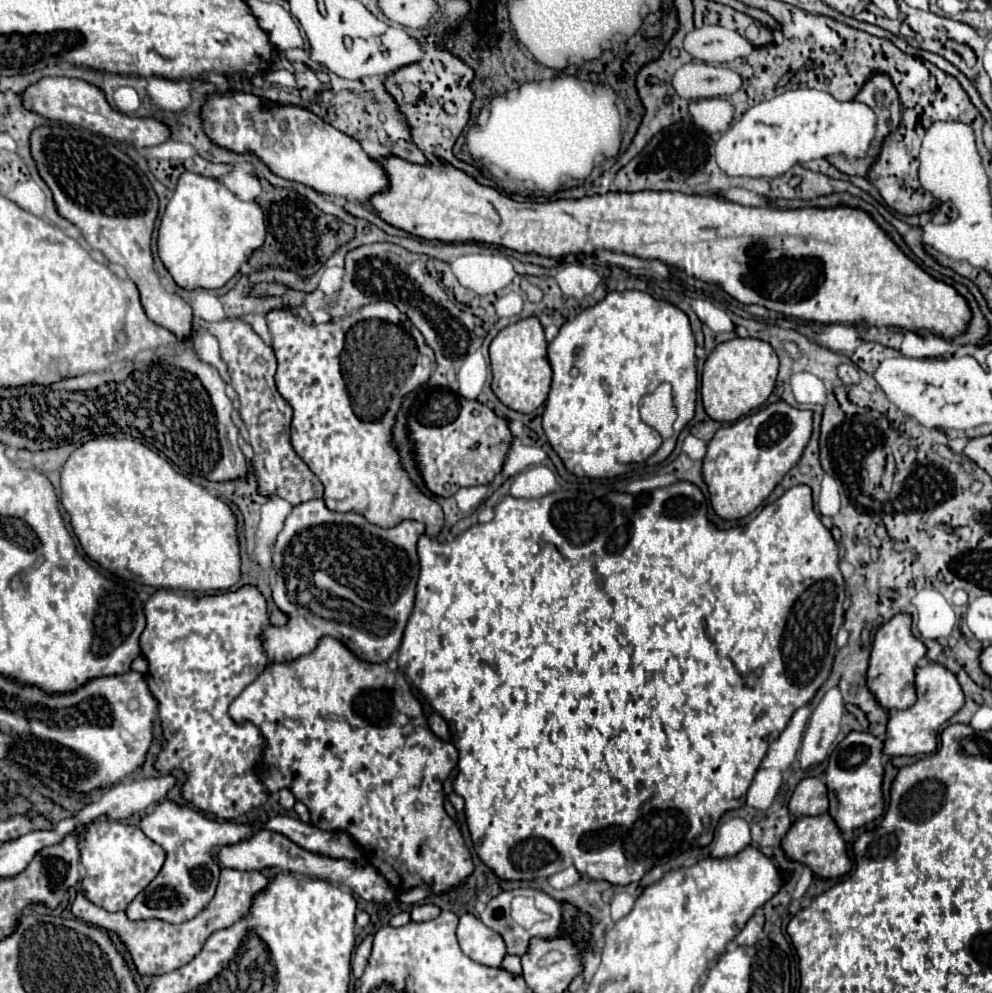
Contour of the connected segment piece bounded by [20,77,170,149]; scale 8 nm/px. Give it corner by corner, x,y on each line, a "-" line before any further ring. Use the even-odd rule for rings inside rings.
42,77
40,81
28,85
22,93
22,105
24,109
38,113
46,119
52,121
62,121
68,125
76,125
76,127
84,127
96,135
104,135
110,137
114,141
120,143
128,143
134,149
142,149
142,147
152,147
152,145
160,145
164,141
170,139
170,127
162,121
158,121
156,117
128,117
122,115
120,111
112,109
110,103
104,97
104,91
98,89
96,85
90,85
82,79
70,79
70,77

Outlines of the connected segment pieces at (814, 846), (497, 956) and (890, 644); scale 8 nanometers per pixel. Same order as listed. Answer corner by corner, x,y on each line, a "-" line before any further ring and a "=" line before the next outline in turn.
822,813
816,817
802,817
802,819
794,821
782,841
782,847
790,859
808,865
814,871
814,875
824,877
824,879
842,877
852,867
852,861
850,861
848,849
846,849
846,841
842,839
838,825
834,823
834,819
828,813
=
464,913
460,917
456,935
458,935
458,943
460,943
462,951
470,959
474,959
482,965
488,965
488,967
502,965
502,959
506,957
504,939
496,931
486,927
478,917
=
896,615
886,621
872,643
870,665
868,665
868,689
876,695
882,707
886,709
906,709
916,703
916,683
914,673
920,659
926,655
926,645
912,635
912,617

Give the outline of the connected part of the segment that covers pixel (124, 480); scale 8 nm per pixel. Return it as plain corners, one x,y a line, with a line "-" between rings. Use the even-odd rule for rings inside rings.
103,435
102,437
92,437
90,441
82,443
78,449
74,449
70,453
70,457
66,459
66,463
62,465
62,473
60,473
60,487
62,487
62,495
60,501
64,505
64,509
70,513
72,519
72,529
76,525
76,537
80,541
80,545
84,547
84,551
98,561
104,569
126,577
126,579
134,579
138,583
146,583
152,587
162,587
162,589
182,589
182,591
226,591
230,589
238,579
240,579
240,555
238,555
238,535
236,535
236,517
232,513
232,509
220,501
218,497
210,495
204,487
192,483
192,480
172,468
166,458
160,457
159,453
140,439
133,437
120,437
118,439
114,435

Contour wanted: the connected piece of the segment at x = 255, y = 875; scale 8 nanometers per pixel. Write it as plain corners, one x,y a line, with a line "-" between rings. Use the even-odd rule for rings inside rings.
224,867
220,873
220,883
218,883
216,895
210,901
210,905
202,913
198,913
194,919
184,921
180,925
172,925
172,923
166,923
160,919
130,921
124,911
110,913
98,905
94,905
92,901
86,899
82,889
76,893
76,899
72,903
72,913
76,919
82,919
90,925
114,931
128,947
132,961
140,975
164,975
164,973
170,973
170,971
186,965
190,959
194,959
194,955
198,955
198,951
202,949
202,945
214,931
226,929
226,927
230,927
230,923
236,923
242,915
246,915
246,911
250,907
250,899
262,887
266,887
266,883
268,883
268,879
264,875
260,875
258,871
236,871
236,869

